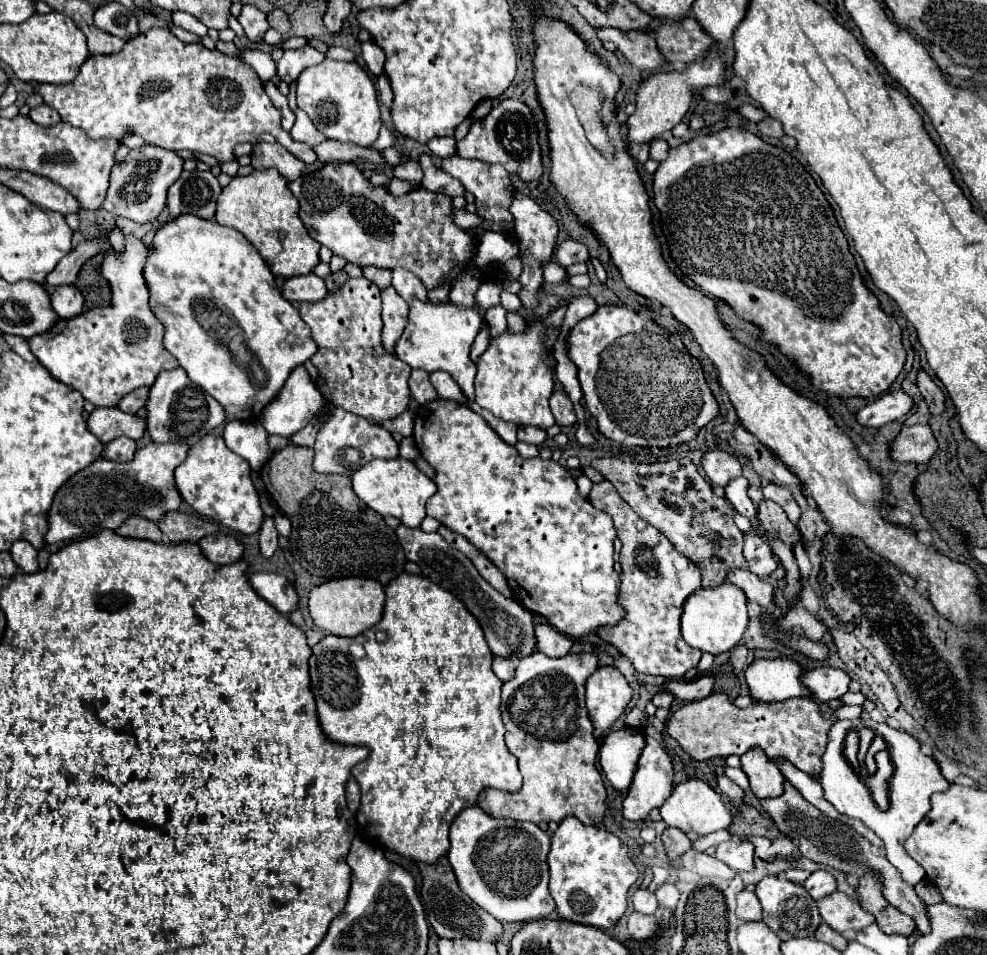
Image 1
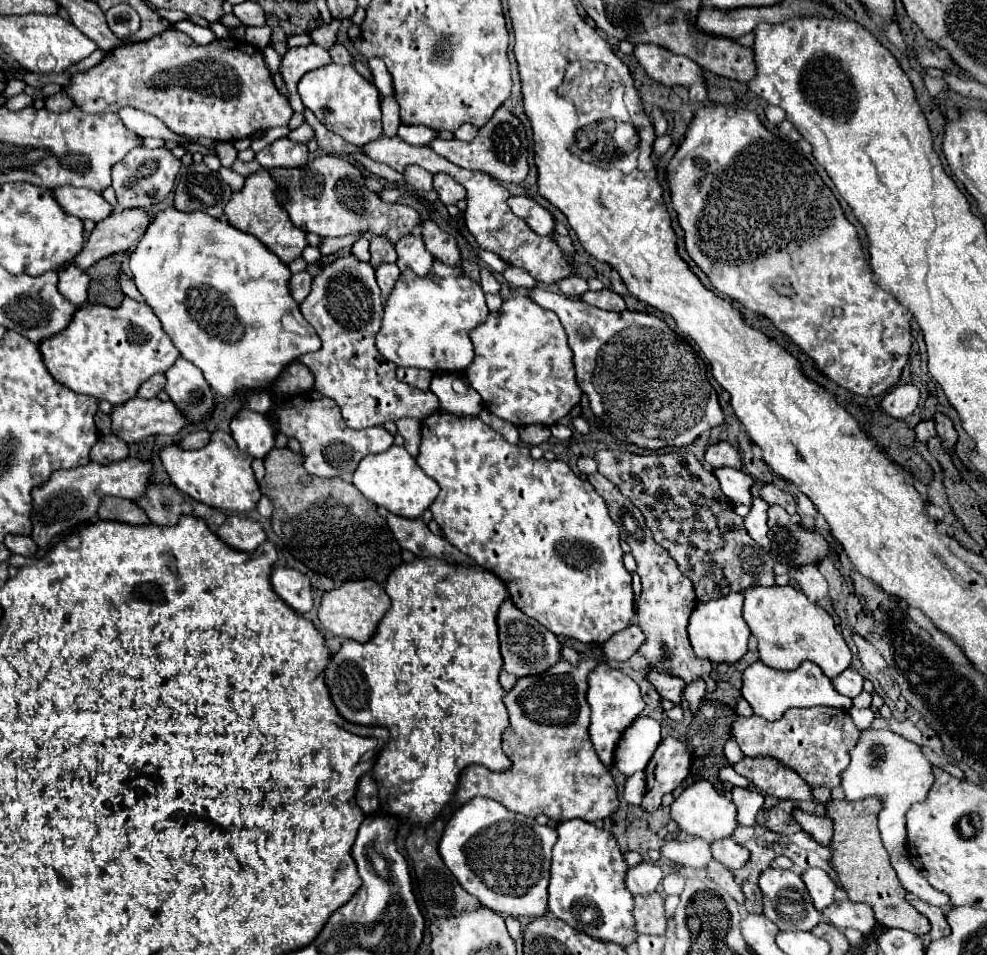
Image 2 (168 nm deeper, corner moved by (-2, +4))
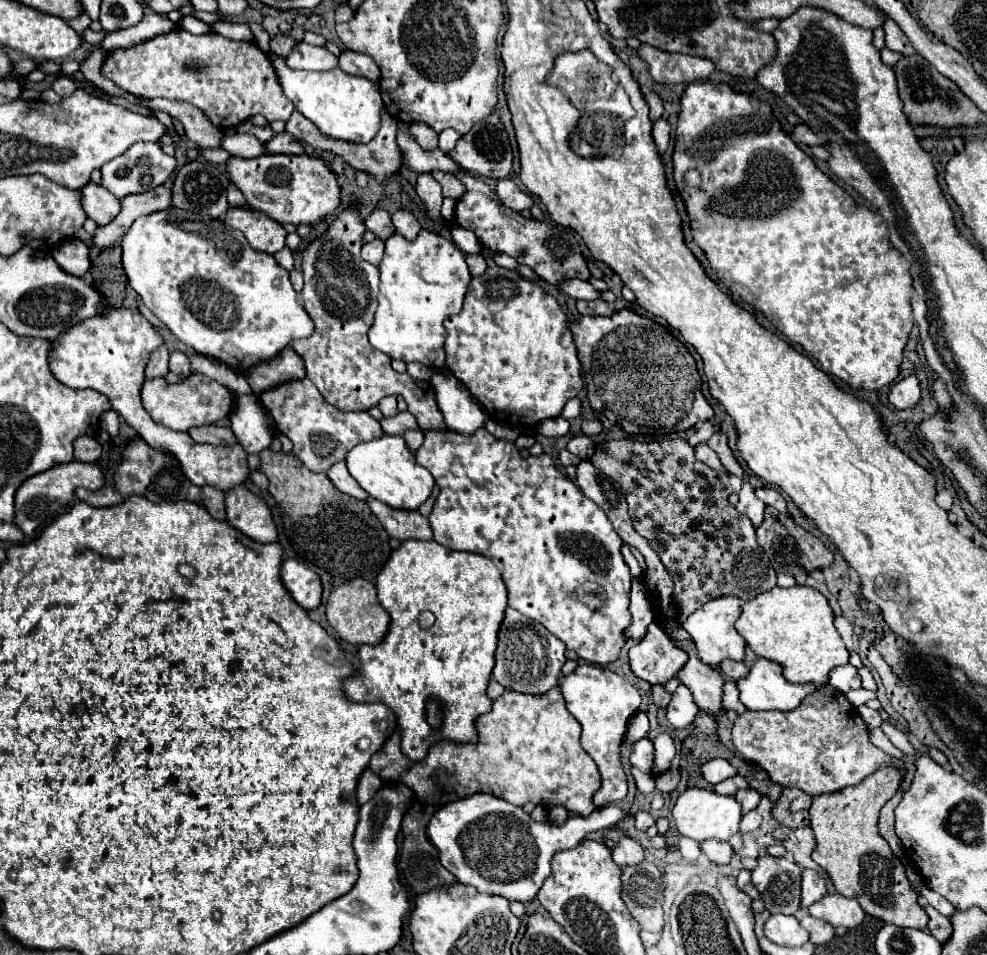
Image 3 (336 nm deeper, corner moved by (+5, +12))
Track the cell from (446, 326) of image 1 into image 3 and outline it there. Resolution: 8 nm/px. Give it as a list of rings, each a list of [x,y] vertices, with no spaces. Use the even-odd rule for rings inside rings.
[[[421,229],[415,241],[407,241],[401,235],[391,235],[385,241],[385,257],[379,265],[381,271],[381,285],[379,285],[379,305],[375,311],[375,321],[369,329],[369,341],[375,349],[387,353],[391,359],[401,359],[405,363],[419,361],[431,369],[445,367],[445,327],[443,321],[447,315],[459,313],[465,295],[469,291],[471,273],[465,263],[465,255],[455,247],[453,241]]]

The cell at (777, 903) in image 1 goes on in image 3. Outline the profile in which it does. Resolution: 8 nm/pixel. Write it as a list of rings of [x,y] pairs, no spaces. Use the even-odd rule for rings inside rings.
[[[759,857],[757,867],[753,869],[753,885],[761,893],[761,901],[765,903],[765,909],[769,913],[785,913],[795,915],[795,911],[801,909],[801,867],[793,861],[787,861],[783,857]]]

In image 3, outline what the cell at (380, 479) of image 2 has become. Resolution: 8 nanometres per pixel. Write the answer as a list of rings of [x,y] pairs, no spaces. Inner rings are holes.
[[[383,435],[375,441],[353,447],[347,455],[347,469],[359,487],[373,499],[395,509],[419,509],[435,485],[431,473],[415,461],[415,455],[407,449],[405,439],[399,435]]]

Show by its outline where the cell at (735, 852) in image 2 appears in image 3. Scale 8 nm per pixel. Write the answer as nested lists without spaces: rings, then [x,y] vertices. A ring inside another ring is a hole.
[[[709,839],[701,843],[701,851],[713,861],[713,863],[729,863],[733,857],[733,847],[727,841]]]

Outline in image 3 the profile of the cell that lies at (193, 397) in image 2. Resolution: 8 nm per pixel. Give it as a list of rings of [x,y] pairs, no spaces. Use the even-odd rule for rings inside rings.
[[[173,351],[173,353],[169,355],[169,371],[173,371],[175,375],[189,377],[189,375],[191,375],[191,365],[189,365],[189,359],[187,359],[181,351]]]

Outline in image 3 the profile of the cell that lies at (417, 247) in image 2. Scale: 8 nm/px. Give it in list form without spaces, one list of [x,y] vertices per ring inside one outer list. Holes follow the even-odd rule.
[[[399,209],[391,219],[393,219],[393,225],[395,225],[395,233],[409,239],[409,241],[413,241],[413,237],[417,237],[419,231],[421,231],[421,225],[419,225],[417,217],[411,215],[405,209]]]

